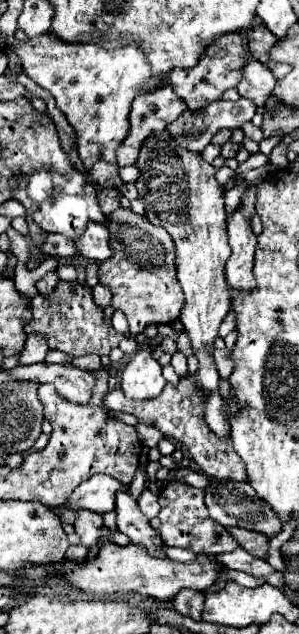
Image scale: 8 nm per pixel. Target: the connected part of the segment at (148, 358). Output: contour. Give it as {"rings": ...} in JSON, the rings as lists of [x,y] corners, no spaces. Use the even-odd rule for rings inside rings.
{"rings":[[[141,348],[127,364],[121,376],[121,390],[131,400],[151,400],[161,394],[167,380],[161,374],[161,364],[147,348]]]}

